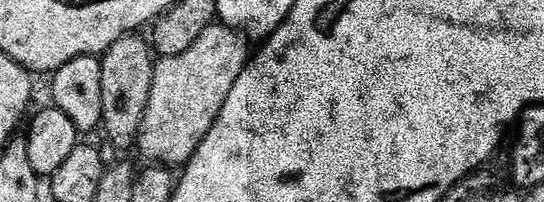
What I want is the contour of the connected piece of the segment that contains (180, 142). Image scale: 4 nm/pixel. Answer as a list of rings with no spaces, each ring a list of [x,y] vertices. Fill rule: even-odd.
[[[214,22],[199,36],[191,50],[163,56],[156,61],[147,110],[141,119],[141,127],[146,133],[161,132],[149,148],[150,165],[164,165],[165,156],[177,156],[181,166],[193,159],[197,147],[215,126],[237,79],[251,59],[251,52],[245,49],[244,43],[246,41],[232,29]]]

